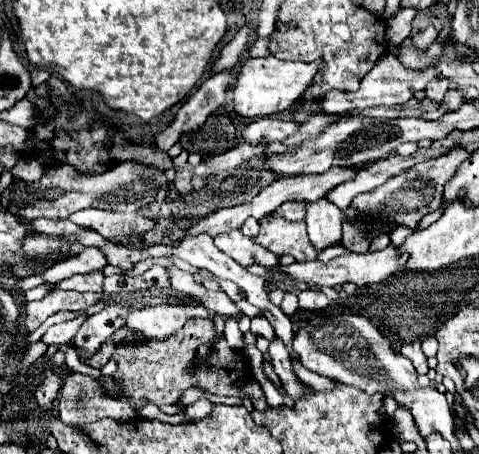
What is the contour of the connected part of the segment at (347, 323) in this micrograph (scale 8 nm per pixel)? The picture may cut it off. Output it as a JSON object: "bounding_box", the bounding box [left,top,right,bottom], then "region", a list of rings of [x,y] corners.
{"bounding_box":[293,314,451,438],"region":[[[357,314],[311,316],[309,330],[301,328],[295,334],[293,348],[299,354],[301,364],[321,376],[327,376],[341,384],[355,386],[367,394],[379,392],[383,396],[393,396],[399,408],[407,408],[413,414],[419,434],[423,438],[427,438],[431,432],[437,432],[443,438],[447,438],[447,416],[451,414],[451,408],[447,406],[445,394],[431,386],[415,388],[417,372],[411,360],[403,354],[393,352],[391,342],[367,318]]]}

